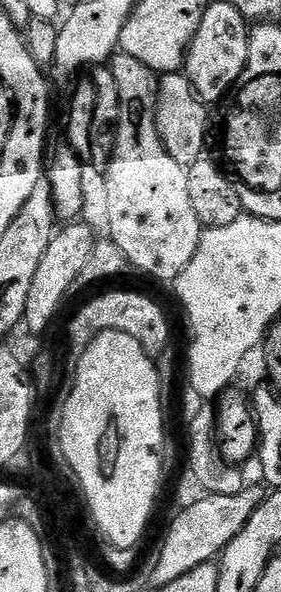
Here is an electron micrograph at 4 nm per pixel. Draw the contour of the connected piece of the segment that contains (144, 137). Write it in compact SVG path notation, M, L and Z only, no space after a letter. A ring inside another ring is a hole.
M121 53L112 60L111 68L118 82L120 97L120 115L116 123L116 138L113 156L107 168L107 176L111 193L111 222L114 235L111 242L119 245L134 268L138 267L145 275L153 279L176 280L187 265L191 265L191 257L195 257L195 249L199 249L202 226L199 217L195 217L195 209L191 205L191 189L187 189L189 173L186 167L179 165L175 157L171 157L158 135L157 127L157 89L159 76L157 72L147 69L143 61Z

